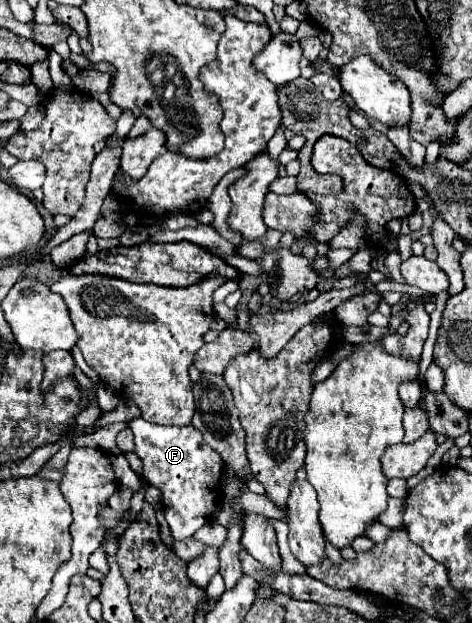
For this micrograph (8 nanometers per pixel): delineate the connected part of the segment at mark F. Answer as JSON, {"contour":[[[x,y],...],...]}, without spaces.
{"contour":[[[142,417],[132,419],[130,429],[134,433],[136,455],[144,463],[142,477],[158,487],[164,495],[162,509],[166,513],[168,527],[174,539],[188,539],[198,531],[206,521],[210,521],[216,503],[222,497],[222,457],[202,439],[202,433],[192,425],[186,427],[168,427],[154,425]]]}

